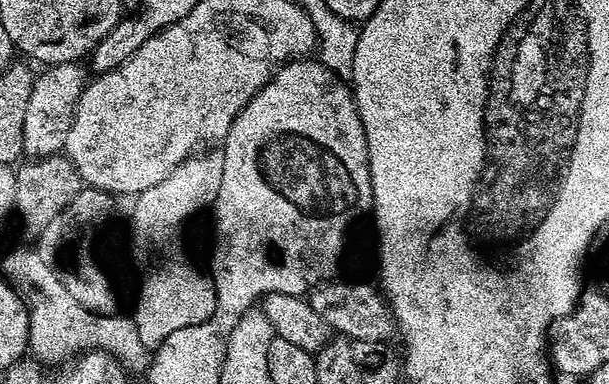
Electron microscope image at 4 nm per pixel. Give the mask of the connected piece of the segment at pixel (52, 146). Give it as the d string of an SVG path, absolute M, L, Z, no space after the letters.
M74 61L48 65L42 72L35 78L25 107L23 152L31 159L51 159L64 152L75 108L89 80L88 70Z

